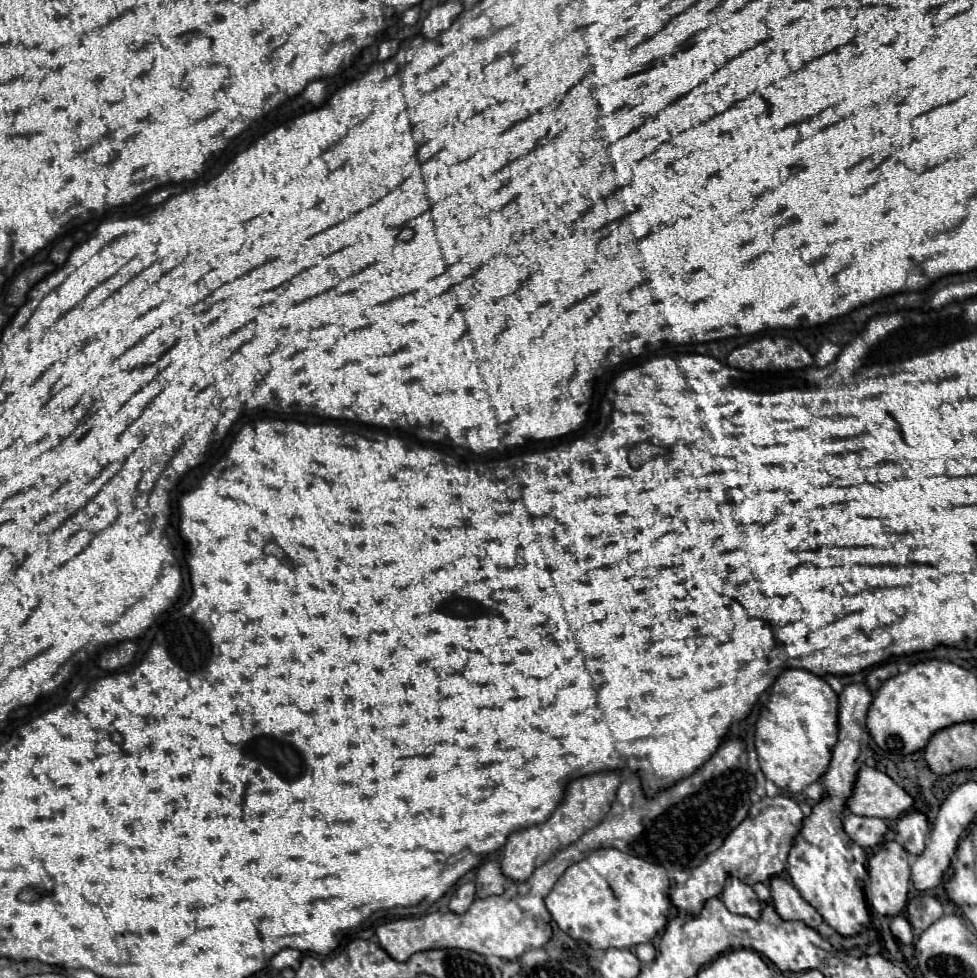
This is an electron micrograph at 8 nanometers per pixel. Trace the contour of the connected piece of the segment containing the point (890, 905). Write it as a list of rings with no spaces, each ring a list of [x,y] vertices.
[[[887,841],[869,859],[869,884],[865,888],[865,895],[869,906],[881,917],[895,917],[907,903],[907,891],[911,879],[907,855],[909,853],[897,841]]]

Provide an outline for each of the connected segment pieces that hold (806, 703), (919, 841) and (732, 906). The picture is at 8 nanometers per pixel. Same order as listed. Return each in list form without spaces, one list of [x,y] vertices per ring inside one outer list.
[[[785,669],[773,683],[769,703],[763,707],[761,717],[755,725],[755,749],[759,755],[763,775],[789,793],[801,793],[807,785],[815,783],[829,767],[831,751],[837,743],[837,717],[839,717],[837,693],[827,685],[823,677],[817,677],[805,669]]]
[[[911,811],[907,815],[903,815],[897,821],[897,831],[901,837],[901,845],[911,853],[911,855],[921,855],[925,849],[925,839],[929,833],[929,825],[927,825],[927,817]]]
[[[737,877],[727,879],[721,899],[731,913],[753,917],[753,919],[761,917],[761,903],[759,903],[755,891],[749,885],[745,885],[743,881],[739,881]]]

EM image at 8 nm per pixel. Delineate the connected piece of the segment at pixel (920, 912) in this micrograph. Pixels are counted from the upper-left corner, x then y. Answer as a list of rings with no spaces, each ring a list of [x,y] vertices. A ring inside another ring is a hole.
[[[931,895],[915,897],[907,905],[907,911],[909,911],[909,923],[915,931],[925,931],[933,921],[937,921],[943,915],[941,903]]]

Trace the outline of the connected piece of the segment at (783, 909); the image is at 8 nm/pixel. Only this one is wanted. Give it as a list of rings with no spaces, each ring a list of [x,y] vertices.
[[[783,877],[771,879],[771,897],[775,911],[783,921],[801,921],[811,929],[817,929],[823,923],[823,917]]]

